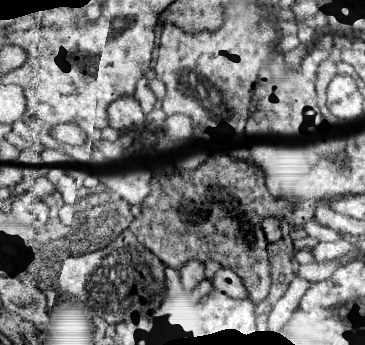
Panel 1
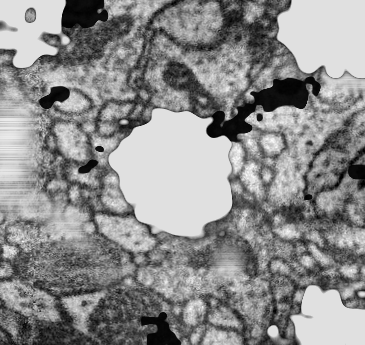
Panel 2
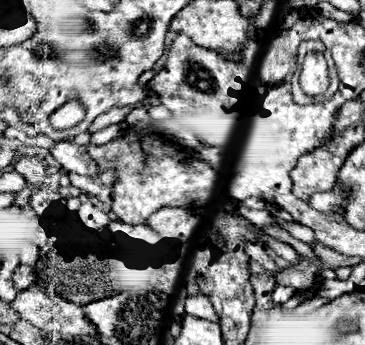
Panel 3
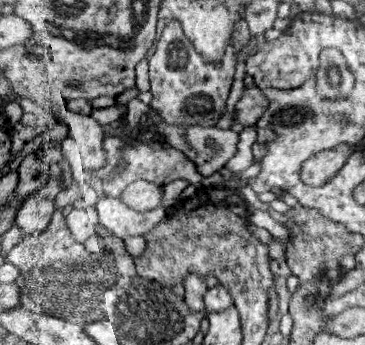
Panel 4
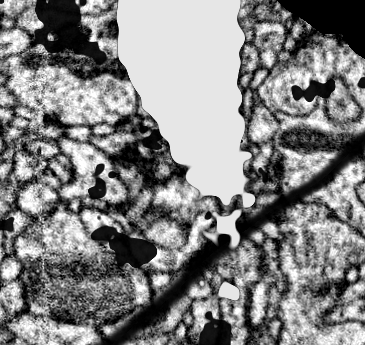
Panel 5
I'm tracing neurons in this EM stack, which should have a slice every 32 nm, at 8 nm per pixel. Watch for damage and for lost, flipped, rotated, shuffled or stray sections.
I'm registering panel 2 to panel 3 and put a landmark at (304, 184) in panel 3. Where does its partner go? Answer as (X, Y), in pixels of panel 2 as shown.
(315, 184)

